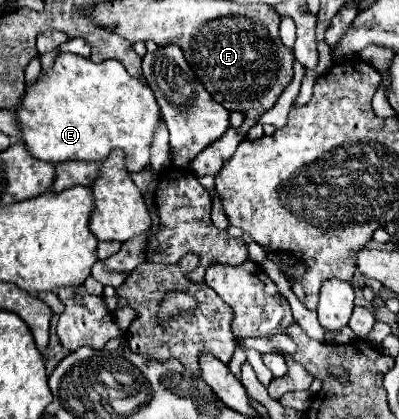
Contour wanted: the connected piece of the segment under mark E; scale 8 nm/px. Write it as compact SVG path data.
M60 53L50 71L40 73L34 85L26 85L26 91L16 109L16 121L22 131L22 143L26 145L32 157L50 163L60 163L68 159L104 161L112 149L122 149L126 155L124 165L130 173L148 167L150 143L156 131L158 117L160 109L150 87L142 83L142 79L130 77L116 59L94 63L72 53Z

